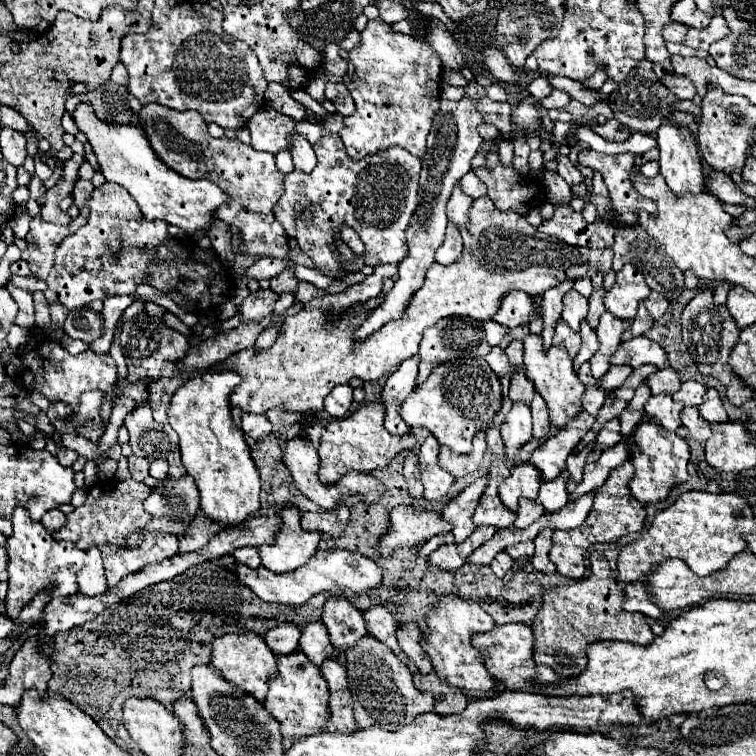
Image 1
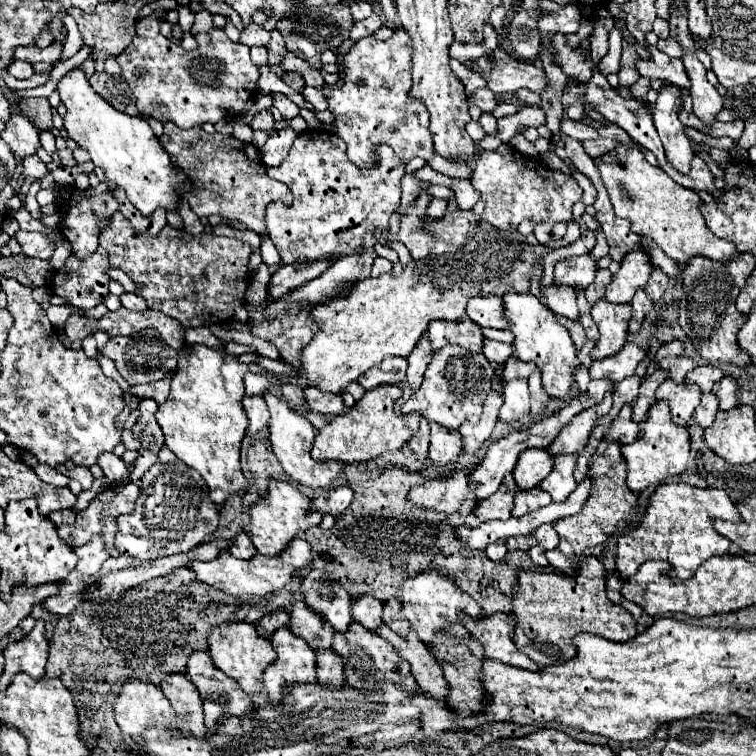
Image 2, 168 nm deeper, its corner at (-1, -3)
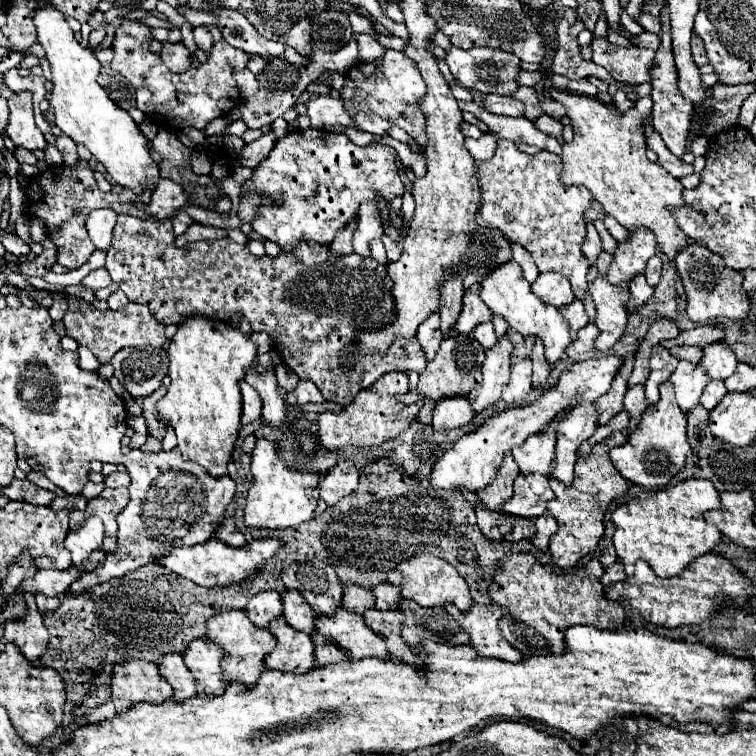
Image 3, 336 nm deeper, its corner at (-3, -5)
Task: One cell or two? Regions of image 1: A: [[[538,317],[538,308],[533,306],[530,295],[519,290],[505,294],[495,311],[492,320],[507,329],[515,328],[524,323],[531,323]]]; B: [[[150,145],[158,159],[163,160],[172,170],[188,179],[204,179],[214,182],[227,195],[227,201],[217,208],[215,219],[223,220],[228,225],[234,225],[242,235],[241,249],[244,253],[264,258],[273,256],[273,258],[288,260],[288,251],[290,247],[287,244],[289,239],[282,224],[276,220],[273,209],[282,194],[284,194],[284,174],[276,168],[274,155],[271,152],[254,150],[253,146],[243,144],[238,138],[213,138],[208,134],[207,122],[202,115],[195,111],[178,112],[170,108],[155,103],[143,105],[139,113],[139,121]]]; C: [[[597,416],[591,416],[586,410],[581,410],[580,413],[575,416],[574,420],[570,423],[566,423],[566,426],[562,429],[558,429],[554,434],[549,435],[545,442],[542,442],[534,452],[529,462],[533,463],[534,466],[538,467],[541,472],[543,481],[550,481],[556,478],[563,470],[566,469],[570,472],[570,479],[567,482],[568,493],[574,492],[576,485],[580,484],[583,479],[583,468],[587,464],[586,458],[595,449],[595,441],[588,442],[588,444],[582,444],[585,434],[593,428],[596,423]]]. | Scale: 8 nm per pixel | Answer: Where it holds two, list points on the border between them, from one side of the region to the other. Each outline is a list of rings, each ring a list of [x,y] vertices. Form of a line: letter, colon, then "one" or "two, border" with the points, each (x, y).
A: one
B: one
C: two, border (581, 443), (566, 459), (565, 468)

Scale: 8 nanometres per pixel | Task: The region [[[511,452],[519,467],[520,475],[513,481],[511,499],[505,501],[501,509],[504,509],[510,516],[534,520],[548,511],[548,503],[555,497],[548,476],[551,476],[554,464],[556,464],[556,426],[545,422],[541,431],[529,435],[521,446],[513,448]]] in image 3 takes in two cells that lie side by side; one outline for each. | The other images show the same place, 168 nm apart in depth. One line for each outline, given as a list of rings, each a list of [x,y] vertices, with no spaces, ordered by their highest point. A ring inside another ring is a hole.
[[[545,422],[541,431],[529,435],[521,446],[513,448],[511,452],[520,474],[551,476],[556,464],[556,426]]]
[[[520,474],[513,481],[513,495],[504,502],[507,514],[531,520],[545,514],[548,503],[555,497],[548,477],[541,474]]]

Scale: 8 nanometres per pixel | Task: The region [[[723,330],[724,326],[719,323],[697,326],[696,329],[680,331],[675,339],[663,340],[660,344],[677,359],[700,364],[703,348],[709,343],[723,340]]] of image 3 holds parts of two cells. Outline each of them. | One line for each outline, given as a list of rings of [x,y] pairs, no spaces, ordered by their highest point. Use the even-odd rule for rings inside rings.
[[[719,323],[697,326],[696,329],[680,331],[675,339],[663,340],[660,344],[669,350],[679,345],[693,345],[704,348],[709,343],[723,340],[723,330],[724,326]]]
[[[679,345],[670,349],[670,353],[679,360],[690,361],[691,363],[700,364],[703,348],[693,345]]]

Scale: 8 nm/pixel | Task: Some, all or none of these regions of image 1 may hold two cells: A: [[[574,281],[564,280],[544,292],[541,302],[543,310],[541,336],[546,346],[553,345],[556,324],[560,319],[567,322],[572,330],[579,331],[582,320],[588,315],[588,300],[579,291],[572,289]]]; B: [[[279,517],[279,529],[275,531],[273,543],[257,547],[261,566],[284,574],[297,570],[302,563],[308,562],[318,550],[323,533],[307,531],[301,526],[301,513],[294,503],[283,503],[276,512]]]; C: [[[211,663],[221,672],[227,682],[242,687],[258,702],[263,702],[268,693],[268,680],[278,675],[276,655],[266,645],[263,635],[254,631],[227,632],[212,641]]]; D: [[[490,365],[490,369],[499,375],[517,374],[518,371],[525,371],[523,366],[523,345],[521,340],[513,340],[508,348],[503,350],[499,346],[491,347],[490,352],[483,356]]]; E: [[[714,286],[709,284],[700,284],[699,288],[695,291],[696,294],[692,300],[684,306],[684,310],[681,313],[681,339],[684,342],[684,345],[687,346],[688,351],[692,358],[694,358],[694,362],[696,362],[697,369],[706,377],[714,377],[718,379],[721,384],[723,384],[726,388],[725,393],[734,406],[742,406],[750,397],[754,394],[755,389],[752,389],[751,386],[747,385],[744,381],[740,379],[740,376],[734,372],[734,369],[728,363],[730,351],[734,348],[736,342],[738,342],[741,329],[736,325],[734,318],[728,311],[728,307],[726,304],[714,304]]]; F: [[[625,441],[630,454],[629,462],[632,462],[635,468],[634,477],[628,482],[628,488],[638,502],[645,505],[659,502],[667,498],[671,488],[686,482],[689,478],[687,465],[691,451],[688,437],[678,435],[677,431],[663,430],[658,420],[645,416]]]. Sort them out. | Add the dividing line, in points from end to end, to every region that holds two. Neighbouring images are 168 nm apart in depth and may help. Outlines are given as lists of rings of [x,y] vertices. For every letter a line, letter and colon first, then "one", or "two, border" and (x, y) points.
A: two, border (571, 289), (561, 298), (561, 318)
B: one
C: one
D: two, border (504, 350), (503, 352), (511, 365), (522, 365)
E: one
F: one

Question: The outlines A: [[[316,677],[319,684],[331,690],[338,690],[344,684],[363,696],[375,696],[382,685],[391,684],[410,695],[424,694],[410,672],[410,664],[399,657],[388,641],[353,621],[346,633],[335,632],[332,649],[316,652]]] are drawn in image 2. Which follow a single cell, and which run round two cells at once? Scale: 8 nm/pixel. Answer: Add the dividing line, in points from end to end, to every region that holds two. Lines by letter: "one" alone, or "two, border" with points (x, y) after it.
A: two, border (332, 647), (342, 659), (343, 675), (346, 683)

